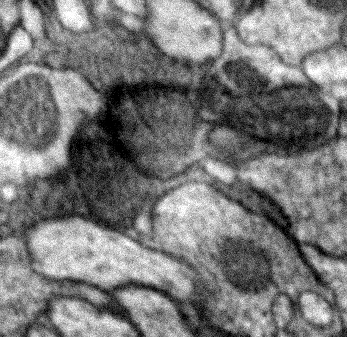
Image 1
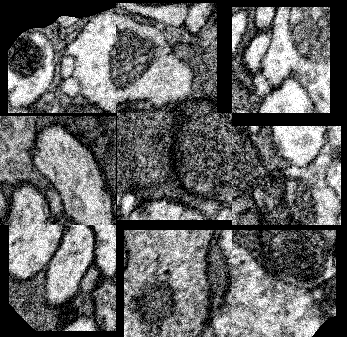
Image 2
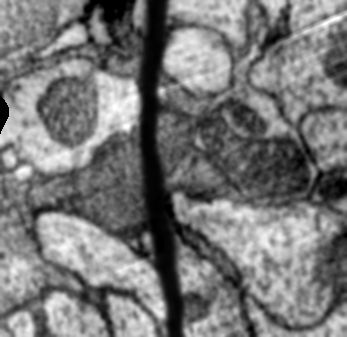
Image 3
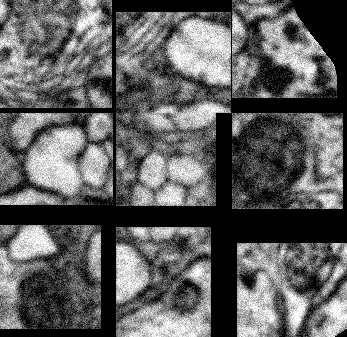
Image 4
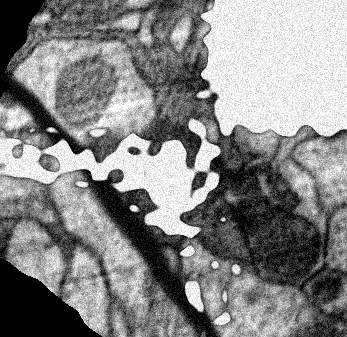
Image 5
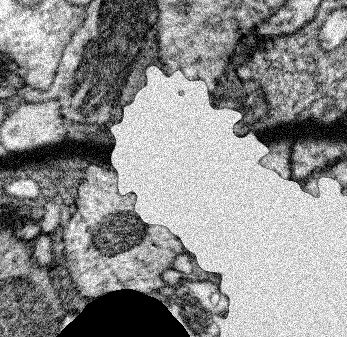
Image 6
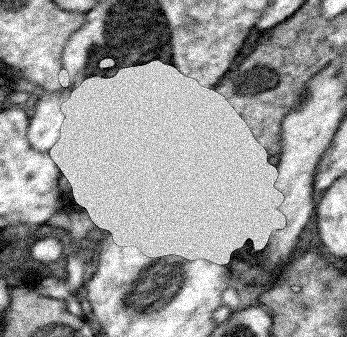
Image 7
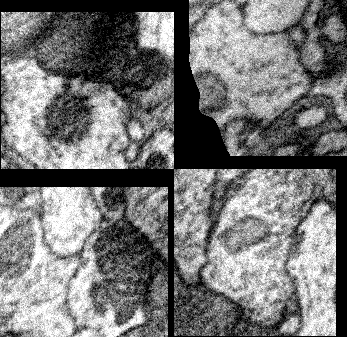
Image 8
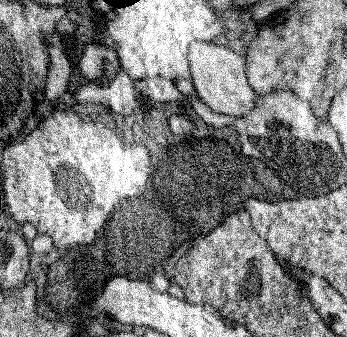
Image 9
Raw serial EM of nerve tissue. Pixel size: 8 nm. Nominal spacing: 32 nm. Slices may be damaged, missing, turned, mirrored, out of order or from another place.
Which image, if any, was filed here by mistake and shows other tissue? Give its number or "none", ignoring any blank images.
4

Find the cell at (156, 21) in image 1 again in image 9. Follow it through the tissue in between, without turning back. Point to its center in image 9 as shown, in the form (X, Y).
(216, 76)

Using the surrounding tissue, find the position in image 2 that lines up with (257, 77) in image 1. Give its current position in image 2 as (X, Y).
(309, 209)

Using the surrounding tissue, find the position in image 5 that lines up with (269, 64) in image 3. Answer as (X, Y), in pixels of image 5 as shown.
(320, 147)

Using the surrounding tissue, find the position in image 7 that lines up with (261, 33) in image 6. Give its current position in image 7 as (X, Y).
(262, 27)

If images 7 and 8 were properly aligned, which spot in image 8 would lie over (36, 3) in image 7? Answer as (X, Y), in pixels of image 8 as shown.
(36, 260)

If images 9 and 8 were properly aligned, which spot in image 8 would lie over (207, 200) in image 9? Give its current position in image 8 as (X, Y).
(207, 321)

